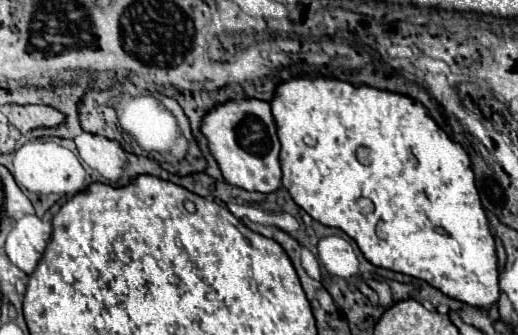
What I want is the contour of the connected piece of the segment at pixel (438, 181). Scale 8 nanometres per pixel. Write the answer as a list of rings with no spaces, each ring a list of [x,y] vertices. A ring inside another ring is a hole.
[[[299,78],[279,84],[275,98],[270,102],[273,118],[277,122],[277,134],[281,140],[281,166],[283,166],[283,186],[293,196],[295,204],[301,206],[313,220],[343,230],[349,238],[353,238],[359,246],[359,250],[365,254],[365,258],[381,268],[403,272],[407,276],[425,280],[427,284],[439,288],[449,298],[455,298],[459,302],[465,302],[479,310],[491,310],[499,300],[499,272],[497,272],[497,256],[495,256],[495,242],[493,234],[489,232],[489,224],[485,218],[485,212],[479,202],[479,192],[475,188],[475,176],[471,170],[469,156],[465,150],[455,144],[429,116],[423,112],[423,108],[401,94],[381,92],[371,86],[353,86],[349,82],[341,82],[335,78]]]

